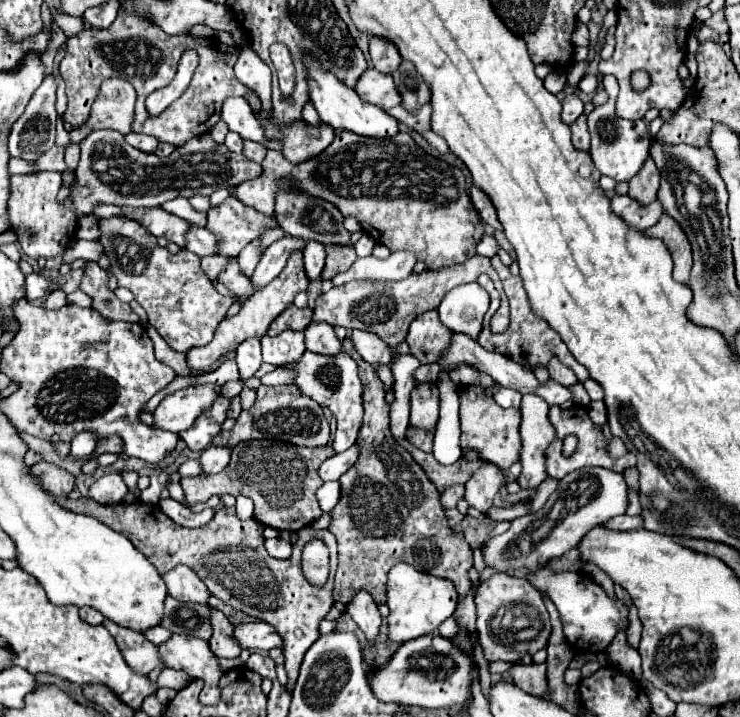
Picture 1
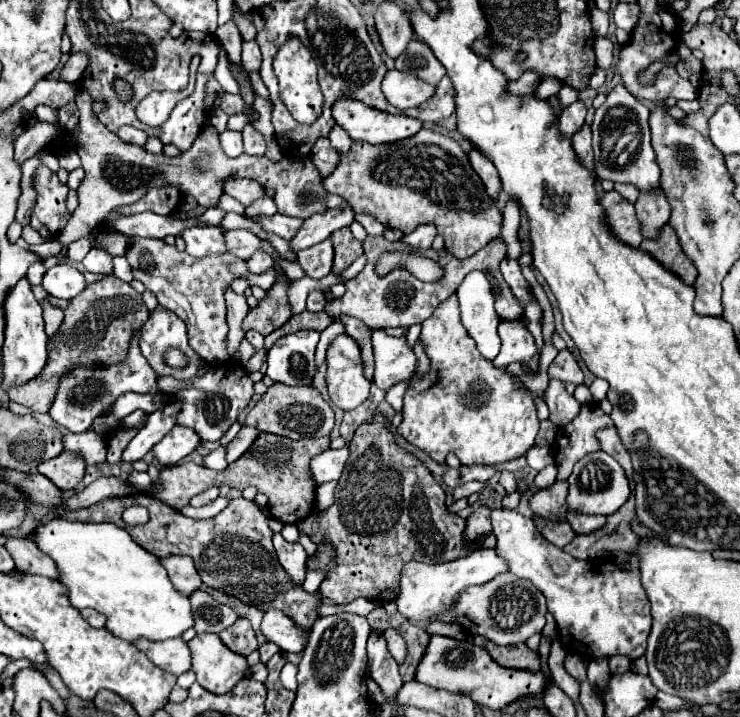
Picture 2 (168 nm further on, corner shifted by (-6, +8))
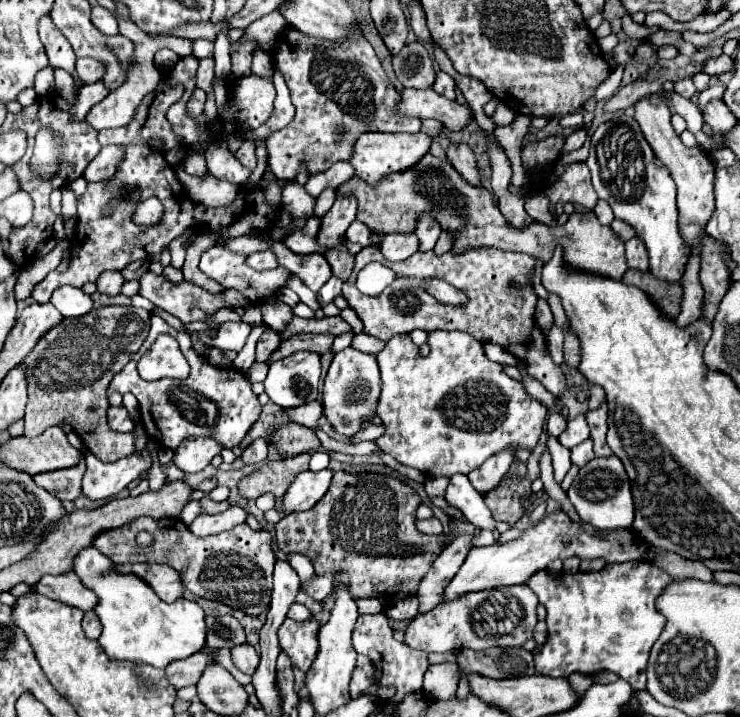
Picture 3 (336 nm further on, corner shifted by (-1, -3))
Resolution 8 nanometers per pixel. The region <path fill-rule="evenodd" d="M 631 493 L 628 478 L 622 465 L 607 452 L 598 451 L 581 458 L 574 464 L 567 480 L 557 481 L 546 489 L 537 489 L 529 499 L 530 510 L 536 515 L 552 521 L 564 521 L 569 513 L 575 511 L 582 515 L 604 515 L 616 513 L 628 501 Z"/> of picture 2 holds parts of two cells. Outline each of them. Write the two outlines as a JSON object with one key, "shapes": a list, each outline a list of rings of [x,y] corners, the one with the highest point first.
{"shapes":[[[[603,451],[591,452],[576,462],[567,482],[568,493],[565,500],[565,513],[567,514],[575,511],[582,515],[609,517],[623,507],[631,493],[631,487],[629,487],[628,478],[622,465]]],[[[567,480],[557,481],[550,488],[537,489],[530,496],[530,510],[538,517],[549,518],[554,522],[564,521],[568,515],[565,513],[567,493]]]]}

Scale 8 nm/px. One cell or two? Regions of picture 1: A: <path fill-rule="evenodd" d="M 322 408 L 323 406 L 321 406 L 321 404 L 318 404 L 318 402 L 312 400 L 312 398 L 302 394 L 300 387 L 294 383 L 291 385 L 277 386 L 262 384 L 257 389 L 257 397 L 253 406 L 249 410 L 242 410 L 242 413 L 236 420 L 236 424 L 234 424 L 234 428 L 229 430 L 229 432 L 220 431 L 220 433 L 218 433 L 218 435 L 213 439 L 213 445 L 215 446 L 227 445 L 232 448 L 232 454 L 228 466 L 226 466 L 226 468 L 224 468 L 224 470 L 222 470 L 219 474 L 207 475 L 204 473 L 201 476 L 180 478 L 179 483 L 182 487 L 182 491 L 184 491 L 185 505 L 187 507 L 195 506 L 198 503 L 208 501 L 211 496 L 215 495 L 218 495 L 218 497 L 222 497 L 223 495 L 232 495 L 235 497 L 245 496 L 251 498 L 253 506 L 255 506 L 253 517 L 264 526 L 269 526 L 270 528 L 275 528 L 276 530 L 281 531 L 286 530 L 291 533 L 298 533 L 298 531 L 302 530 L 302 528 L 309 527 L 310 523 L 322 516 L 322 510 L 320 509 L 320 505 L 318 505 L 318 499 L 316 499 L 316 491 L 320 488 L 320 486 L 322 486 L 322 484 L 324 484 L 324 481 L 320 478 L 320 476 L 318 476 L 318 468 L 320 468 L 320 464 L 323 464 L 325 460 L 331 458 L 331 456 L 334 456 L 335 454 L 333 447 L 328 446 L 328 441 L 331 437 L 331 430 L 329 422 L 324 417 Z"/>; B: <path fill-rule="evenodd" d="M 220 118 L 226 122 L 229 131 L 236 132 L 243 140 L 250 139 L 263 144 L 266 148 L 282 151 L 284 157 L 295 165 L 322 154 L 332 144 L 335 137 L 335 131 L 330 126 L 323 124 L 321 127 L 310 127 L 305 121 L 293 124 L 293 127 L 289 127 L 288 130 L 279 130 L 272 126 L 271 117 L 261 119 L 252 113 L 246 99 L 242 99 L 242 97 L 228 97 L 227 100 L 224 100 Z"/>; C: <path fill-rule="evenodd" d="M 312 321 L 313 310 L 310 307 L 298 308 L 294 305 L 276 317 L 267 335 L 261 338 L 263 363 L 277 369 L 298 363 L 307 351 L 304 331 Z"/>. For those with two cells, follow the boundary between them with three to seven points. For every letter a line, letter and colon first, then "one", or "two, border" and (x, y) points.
A: two, border (327, 445), (293, 445), (281, 440), (255, 438), (240, 441), (233, 449)
B: two, border (258, 116), (257, 119), (264, 127), (266, 134), (280, 144), (281, 150)
C: two, border (303, 331), (285, 330), (273, 336), (267, 335)

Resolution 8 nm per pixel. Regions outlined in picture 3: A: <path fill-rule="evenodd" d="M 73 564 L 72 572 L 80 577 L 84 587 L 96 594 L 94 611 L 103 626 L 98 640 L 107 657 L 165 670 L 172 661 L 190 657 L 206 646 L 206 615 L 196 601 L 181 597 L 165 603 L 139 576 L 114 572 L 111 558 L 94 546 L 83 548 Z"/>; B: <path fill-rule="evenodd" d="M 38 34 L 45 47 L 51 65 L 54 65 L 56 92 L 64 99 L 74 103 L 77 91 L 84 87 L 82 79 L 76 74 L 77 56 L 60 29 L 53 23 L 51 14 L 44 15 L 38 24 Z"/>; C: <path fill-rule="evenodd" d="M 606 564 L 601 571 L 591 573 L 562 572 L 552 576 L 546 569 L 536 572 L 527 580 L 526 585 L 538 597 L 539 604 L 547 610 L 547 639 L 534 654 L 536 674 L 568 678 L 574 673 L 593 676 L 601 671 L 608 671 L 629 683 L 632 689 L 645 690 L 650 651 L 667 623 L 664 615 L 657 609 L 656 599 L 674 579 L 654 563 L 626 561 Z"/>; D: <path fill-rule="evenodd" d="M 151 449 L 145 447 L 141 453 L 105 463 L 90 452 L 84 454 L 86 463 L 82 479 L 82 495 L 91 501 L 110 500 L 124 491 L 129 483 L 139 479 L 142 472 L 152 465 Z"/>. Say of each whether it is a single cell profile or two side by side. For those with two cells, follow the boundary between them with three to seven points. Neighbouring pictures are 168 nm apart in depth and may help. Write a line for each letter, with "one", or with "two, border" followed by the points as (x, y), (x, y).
A: one
B: two, border (55, 67), (63, 68), (70, 75), (77, 90)
C: one
D: one

